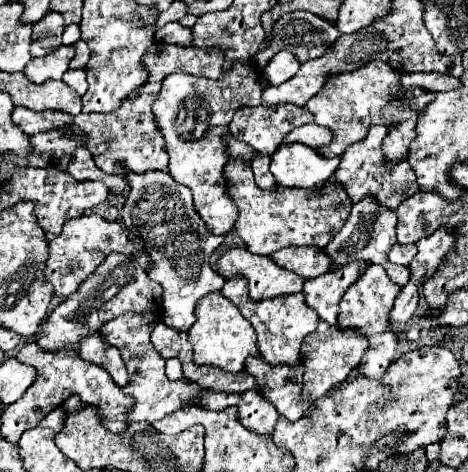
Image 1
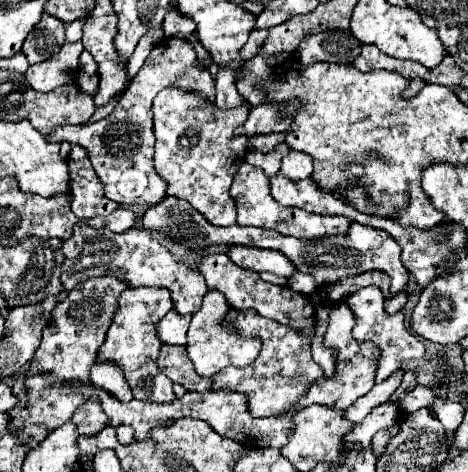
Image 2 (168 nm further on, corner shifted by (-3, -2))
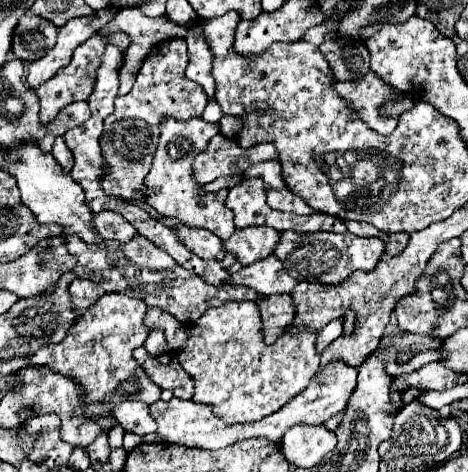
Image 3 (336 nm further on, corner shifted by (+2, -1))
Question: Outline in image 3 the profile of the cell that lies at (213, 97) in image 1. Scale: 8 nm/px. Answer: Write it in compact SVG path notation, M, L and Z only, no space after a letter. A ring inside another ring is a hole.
M191 118L187 122L175 122L167 120L161 126L161 138L159 138L159 148L153 158L153 166L149 174L145 176L145 202L161 216L167 218L177 218L183 224L191 228L205 228L219 236L221 240L227 240L235 232L233 224L233 214L225 206L225 196L227 190L221 190L219 194L205 194L203 198L195 198L195 186L191 178L191 162L195 160L195 154L207 146L207 142L219 134L219 124L209 124L203 118Z

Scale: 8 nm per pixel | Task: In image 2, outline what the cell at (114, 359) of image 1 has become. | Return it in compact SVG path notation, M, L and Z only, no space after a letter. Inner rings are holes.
M94 361L90 371L90 381L106 391L112 391L120 401L130 401L132 391L128 389L128 381L124 379L122 369L116 363L108 361Z

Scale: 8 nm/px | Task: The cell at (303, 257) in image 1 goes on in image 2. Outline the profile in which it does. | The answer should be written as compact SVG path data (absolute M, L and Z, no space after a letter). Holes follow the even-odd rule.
M234 245L228 251L228 257L238 263L244 269L262 273L262 271L270 271L276 273L280 277L292 277L298 269L290 263L288 257L284 257L284 253L274 251L274 249L252 249L252 247L240 247Z

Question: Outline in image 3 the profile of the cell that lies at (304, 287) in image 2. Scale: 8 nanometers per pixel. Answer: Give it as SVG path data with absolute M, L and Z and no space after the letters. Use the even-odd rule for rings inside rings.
M269 256L261 262L255 262L247 268L241 268L237 274L231 274L227 280L231 286L249 286L259 294L289 294L297 284L281 266L275 256Z

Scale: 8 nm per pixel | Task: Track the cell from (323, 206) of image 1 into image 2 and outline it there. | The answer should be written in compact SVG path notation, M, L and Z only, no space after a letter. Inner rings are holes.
M246 161L240 165L238 173L234 175L230 195L232 195L236 209L238 209L238 225L242 225L242 227L254 225L254 227L278 231L280 235L298 237L298 239L314 239L314 237L324 237L324 235L344 235L344 231L348 231L348 227L350 227L350 221L340 215L316 215L316 213L308 213L298 207L280 205L270 195L270 183L268 183L266 175L258 167L252 167Z

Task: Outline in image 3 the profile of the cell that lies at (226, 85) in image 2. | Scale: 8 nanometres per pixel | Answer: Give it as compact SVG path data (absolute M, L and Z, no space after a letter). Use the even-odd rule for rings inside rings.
M223 116L221 118L221 134L227 136L227 138L235 138L237 132L239 132L239 118Z

